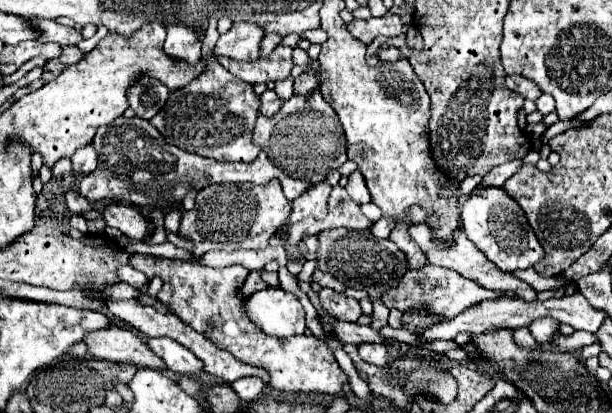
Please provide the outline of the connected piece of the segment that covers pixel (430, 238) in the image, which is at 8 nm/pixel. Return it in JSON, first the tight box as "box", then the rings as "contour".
{"box":[410,224,536,302],"contour":[[[414,224],[410,228],[410,236],[426,252],[426,258],[428,258],[430,264],[444,266],[444,268],[450,268],[454,272],[460,272],[460,276],[464,276],[468,280],[474,280],[476,284],[482,284],[482,288],[486,288],[486,290],[494,290],[498,294],[512,294],[512,296],[516,296],[520,300],[526,300],[526,302],[536,300],[536,290],[530,284],[518,280],[514,274],[508,274],[508,272],[502,272],[500,268],[494,268],[494,264],[490,264],[490,260],[486,260],[486,256],[482,256],[482,252],[478,252],[478,248],[466,238],[466,234],[462,230],[454,232],[454,244],[446,250],[436,246],[434,232],[426,224]]]}

